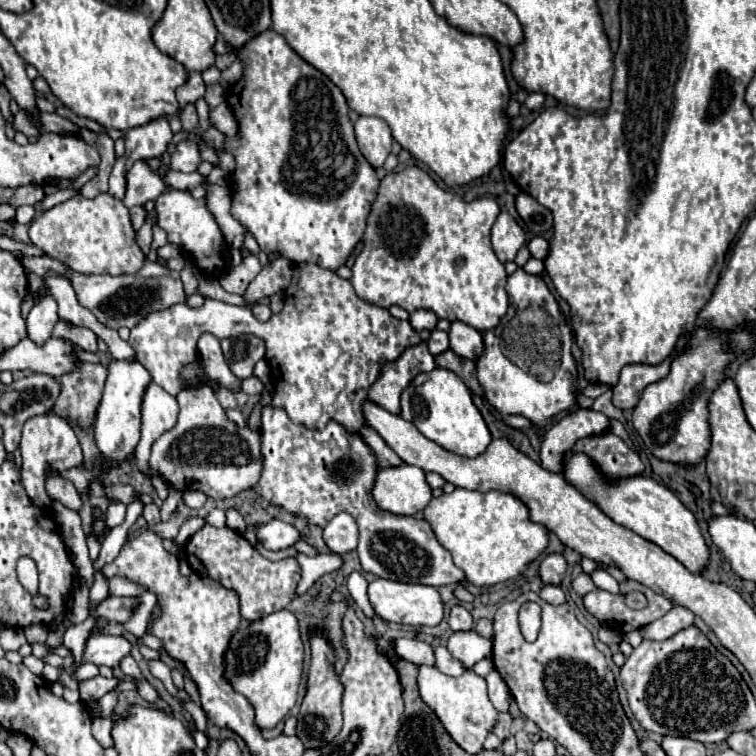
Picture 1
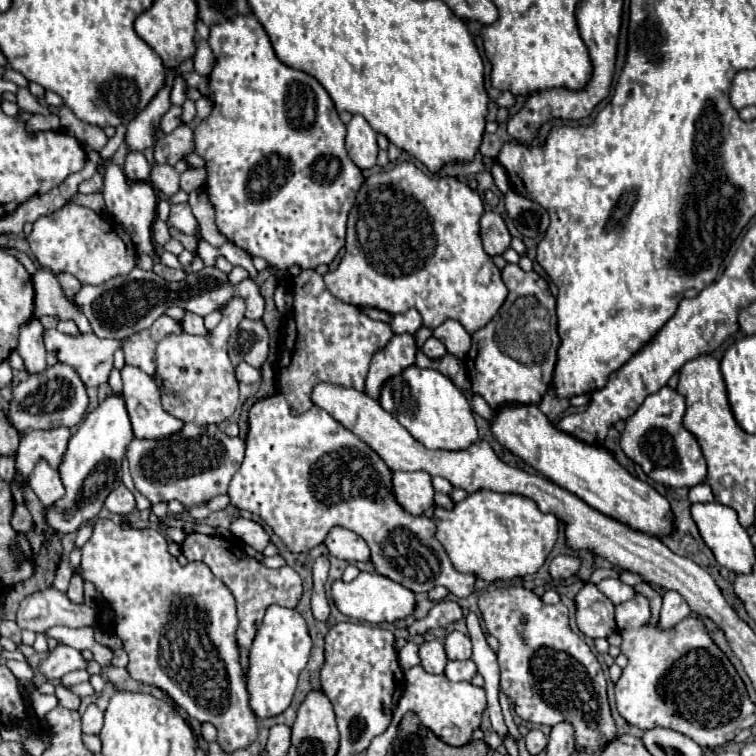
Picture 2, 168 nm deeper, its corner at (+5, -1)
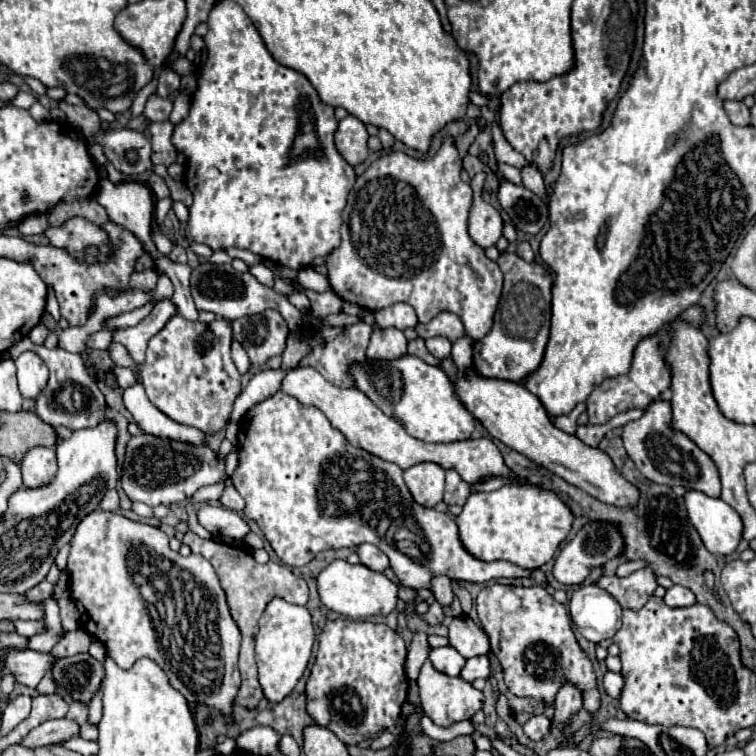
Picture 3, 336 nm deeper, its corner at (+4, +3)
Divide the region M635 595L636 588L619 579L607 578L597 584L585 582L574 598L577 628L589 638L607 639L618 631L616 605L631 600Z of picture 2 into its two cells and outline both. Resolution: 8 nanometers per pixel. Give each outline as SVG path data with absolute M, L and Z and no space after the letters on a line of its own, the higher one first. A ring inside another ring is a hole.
M607 578L596 584L600 592L603 592L613 604L625 603L636 595L636 588L629 586L619 579Z
M585 582L575 596L575 620L583 635L594 639L607 639L618 631L615 621L616 604L600 592L593 582Z

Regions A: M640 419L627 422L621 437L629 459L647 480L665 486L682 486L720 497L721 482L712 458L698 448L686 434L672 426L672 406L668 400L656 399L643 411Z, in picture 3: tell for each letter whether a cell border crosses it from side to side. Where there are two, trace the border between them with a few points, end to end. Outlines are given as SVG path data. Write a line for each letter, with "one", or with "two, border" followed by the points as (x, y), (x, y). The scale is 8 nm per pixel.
A: one

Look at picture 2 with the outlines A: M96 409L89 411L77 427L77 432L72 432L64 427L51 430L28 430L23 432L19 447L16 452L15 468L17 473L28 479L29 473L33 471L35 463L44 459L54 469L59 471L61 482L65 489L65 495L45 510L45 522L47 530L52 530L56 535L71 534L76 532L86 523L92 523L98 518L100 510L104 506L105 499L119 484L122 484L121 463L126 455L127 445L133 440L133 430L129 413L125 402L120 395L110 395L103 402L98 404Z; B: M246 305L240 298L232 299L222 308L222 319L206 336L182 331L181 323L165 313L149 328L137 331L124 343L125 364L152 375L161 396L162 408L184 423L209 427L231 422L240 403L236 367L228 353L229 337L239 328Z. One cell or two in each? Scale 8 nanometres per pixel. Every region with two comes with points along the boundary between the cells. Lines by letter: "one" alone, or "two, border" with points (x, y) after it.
A: two, border (72, 434), (68, 439), (64, 454), (55, 468)
B: two, border (181, 331), (170, 332), (154, 348), (153, 362), (155, 367), (152, 375)

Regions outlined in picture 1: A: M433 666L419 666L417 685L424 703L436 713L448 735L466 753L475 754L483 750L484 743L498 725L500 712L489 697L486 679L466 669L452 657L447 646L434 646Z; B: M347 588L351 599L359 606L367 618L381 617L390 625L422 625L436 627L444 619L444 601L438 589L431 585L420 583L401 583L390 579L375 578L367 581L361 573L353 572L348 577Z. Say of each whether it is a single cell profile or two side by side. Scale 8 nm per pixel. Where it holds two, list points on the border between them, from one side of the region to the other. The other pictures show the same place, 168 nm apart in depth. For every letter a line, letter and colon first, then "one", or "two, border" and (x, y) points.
A: two, border (433, 666), (445, 674), (454, 676), (461, 674), (465, 668)
B: two, border (369, 581), (367, 584), (367, 597), (377, 615)

